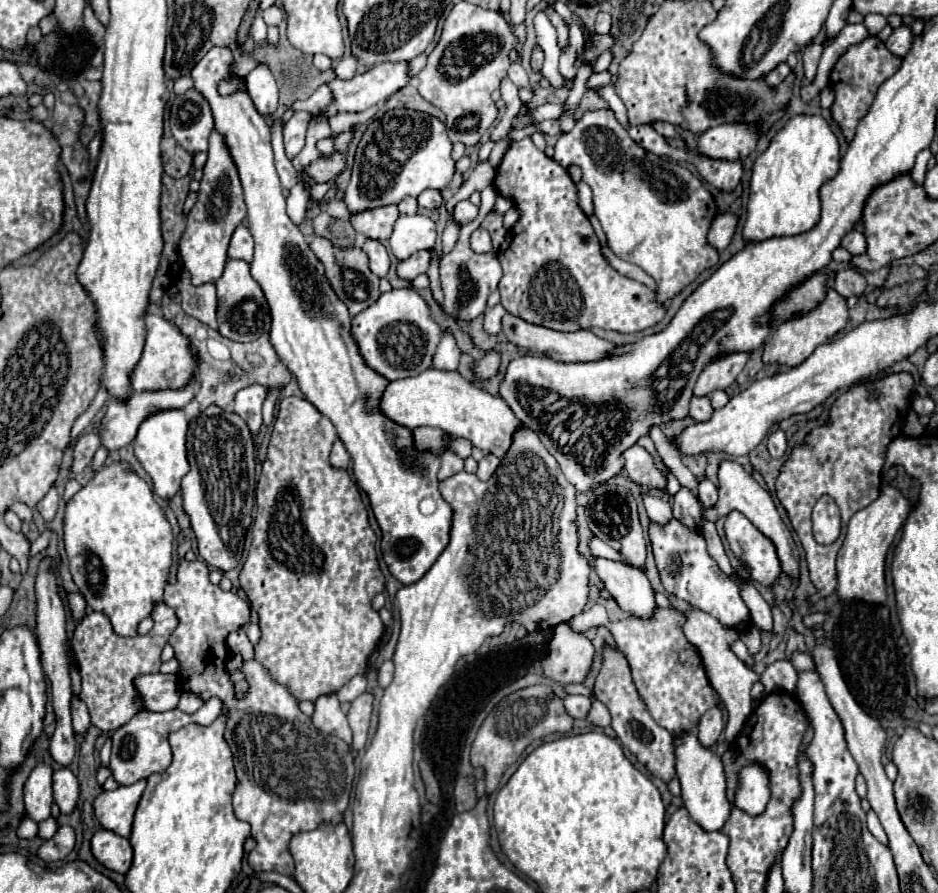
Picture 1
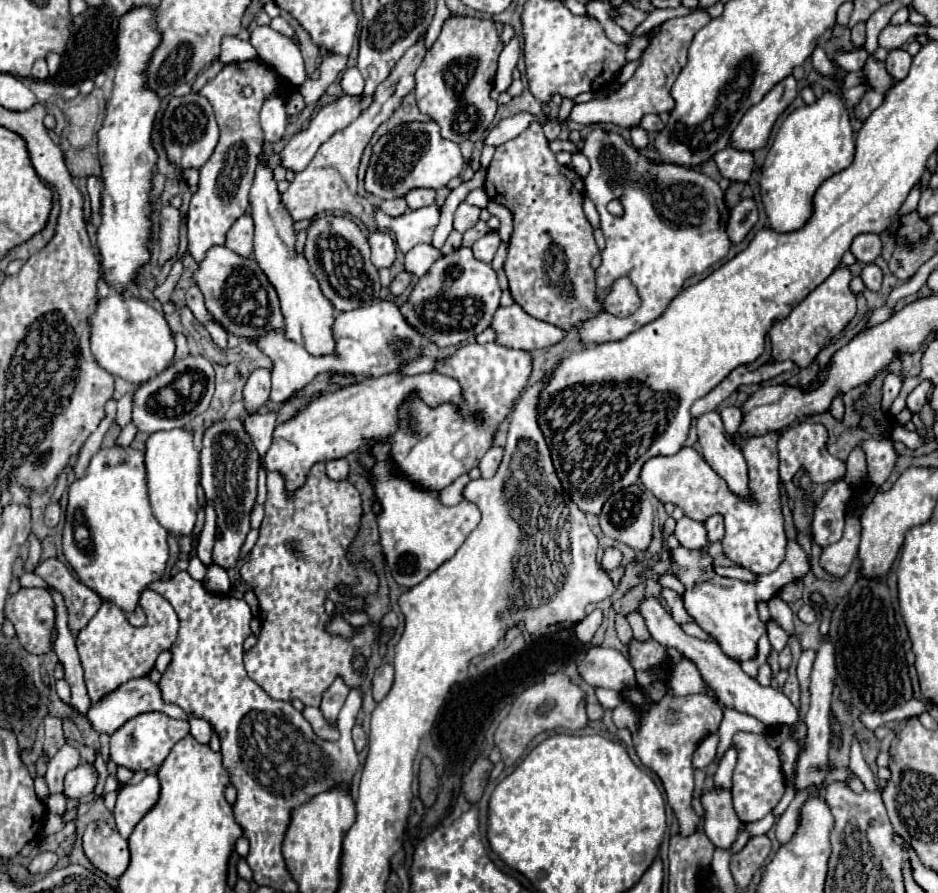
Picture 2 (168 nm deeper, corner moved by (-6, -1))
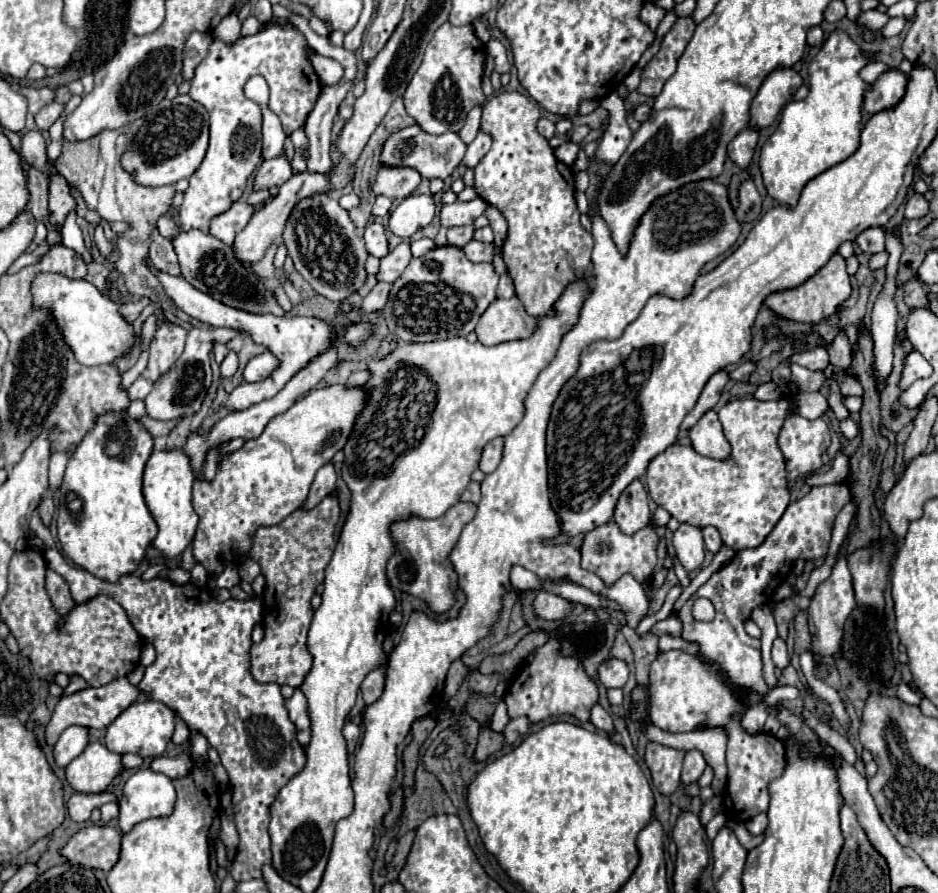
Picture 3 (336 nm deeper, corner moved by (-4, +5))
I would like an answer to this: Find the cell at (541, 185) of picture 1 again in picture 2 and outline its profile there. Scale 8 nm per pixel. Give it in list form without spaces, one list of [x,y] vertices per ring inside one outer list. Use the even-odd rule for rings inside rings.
[[[533,122],[523,134],[495,150],[485,178],[489,198],[513,212],[515,230],[503,264],[511,296],[529,316],[565,332],[601,312],[617,318],[631,316],[639,308],[639,294],[629,278],[617,278],[605,298],[597,296],[595,270],[591,268],[597,244],[581,208],[585,194],[583,178],[575,170],[557,164],[547,144],[541,126]]]

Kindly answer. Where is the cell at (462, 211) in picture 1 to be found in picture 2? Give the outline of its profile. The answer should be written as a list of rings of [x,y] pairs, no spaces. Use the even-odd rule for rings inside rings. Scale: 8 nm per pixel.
[[[461,202],[459,208],[455,210],[455,230],[459,232],[467,232],[471,226],[475,226],[479,222],[479,208],[471,206],[467,202]]]

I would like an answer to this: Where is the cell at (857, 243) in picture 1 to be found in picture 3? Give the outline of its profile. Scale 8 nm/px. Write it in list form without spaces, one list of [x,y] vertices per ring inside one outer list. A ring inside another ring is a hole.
[[[867,228],[855,240],[865,254],[877,254],[885,250],[885,232],[883,228]]]

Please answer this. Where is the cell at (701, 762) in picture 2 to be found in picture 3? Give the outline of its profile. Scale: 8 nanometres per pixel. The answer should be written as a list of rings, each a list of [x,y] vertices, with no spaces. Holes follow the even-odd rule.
[[[689,750],[689,752],[685,754],[685,762],[683,762],[681,784],[683,784],[683,786],[689,786],[689,784],[697,782],[697,780],[699,780],[699,776],[703,774],[705,766],[707,766],[707,764],[705,764],[703,754],[701,754],[701,752],[697,752],[697,750]]]

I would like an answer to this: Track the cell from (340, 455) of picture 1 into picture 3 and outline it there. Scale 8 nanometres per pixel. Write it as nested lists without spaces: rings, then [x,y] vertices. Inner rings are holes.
[[[325,464],[317,476],[315,476],[315,482],[311,486],[311,492],[309,492],[309,498],[305,500],[305,506],[303,510],[311,510],[315,508],[325,496],[329,496],[333,490],[335,490],[335,480],[337,480],[337,474],[333,470],[333,464]]]

